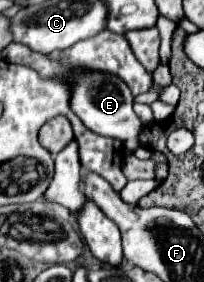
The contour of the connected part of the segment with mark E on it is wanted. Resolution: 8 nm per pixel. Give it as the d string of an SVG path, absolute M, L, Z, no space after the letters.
M76 72L72 76L72 82L76 82L76 84L72 88L70 106L76 112L76 116L86 124L86 128L90 128L92 132L96 132L100 136L120 140L128 152L134 152L136 148L142 146L140 132L142 132L144 124L134 114L134 110L132 110L132 94L128 90L128 86L118 76L98 74L98 72L94 72L94 74Z

